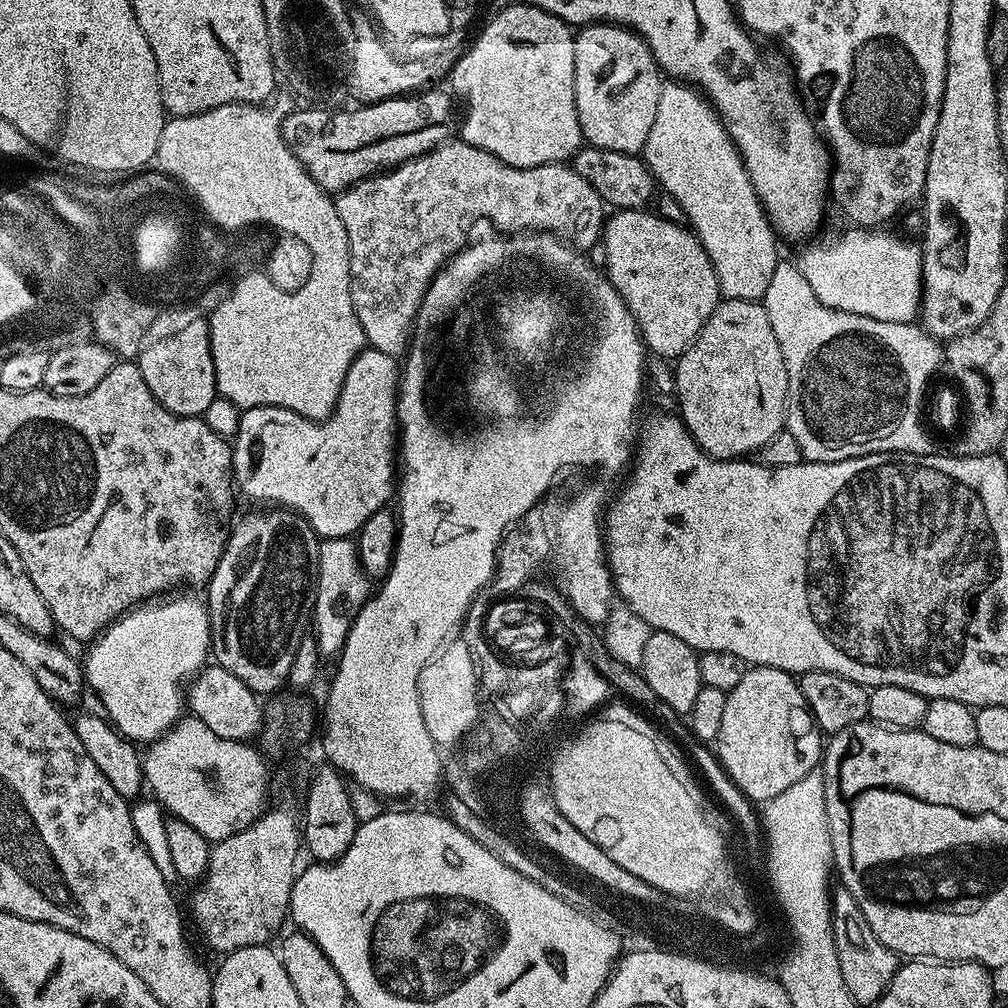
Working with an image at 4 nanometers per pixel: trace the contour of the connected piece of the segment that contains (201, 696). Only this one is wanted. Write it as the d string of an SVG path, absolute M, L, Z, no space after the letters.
M208 666L191 684L192 689L189 692L187 689L186 692L187 707L189 704L192 707L191 715L202 721L210 730L214 730L214 734L224 740L244 742L247 741L247 736L255 737L261 731L262 704L256 701L259 700L257 693L251 692L234 674L219 666Z

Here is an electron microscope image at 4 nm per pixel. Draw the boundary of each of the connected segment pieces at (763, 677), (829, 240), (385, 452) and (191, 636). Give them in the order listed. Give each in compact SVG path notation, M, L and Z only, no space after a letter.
M749 667L742 682L726 698L718 737L718 759L733 783L752 802L767 802L809 775L821 763L821 733L812 732L814 719L797 677L777 668Z
M860 225L844 227L842 231L825 231L810 243L795 259L799 272L814 290L815 296L827 308L838 312L854 313L882 322L910 324L919 315L920 299L923 296L923 247L916 241L910 242L882 228L861 228Z
M365 347L354 358L350 370L346 370L346 378L342 382L342 390L336 399L336 407L332 410L332 415L327 420L317 422L307 420L305 416L298 415L297 412L288 412L285 408L245 408L240 413L240 425L238 434L231 441L232 449L232 475L237 489L240 488L252 500L269 500L269 505L283 506L293 513L299 514L308 521L317 537L330 540L351 537L359 533L361 526L373 516L375 512L381 511L388 499L393 499L394 489L398 484L398 421L396 419L396 402L398 399L398 376L396 380L397 357L390 354L382 354L382 350Z
M168 600L165 604L152 603L156 602L133 607L127 614L107 625L106 631L95 641L97 644L89 650L88 657L82 660L82 676L87 687L89 684L100 695L100 700L108 711L107 719L114 725L115 730L132 742L155 741L177 723L181 715L180 704L182 708L180 683L184 679L187 681L193 674L199 673L205 667L204 659L207 656L209 659L210 656L212 626L209 613L201 601L200 604L196 600Z

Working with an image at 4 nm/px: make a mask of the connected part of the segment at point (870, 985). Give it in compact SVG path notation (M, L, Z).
M847 890L835 893L834 903L830 908L832 914L832 939L836 941L836 957L846 990L857 1005L875 1005L884 994L884 989L892 982L892 976L898 967L897 953L891 952L885 944L870 930L856 899Z

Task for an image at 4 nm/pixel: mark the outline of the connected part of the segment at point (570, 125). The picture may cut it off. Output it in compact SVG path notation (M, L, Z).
M520 2L517 8L504 8L500 12L500 16L496 16L492 20L492 24L485 26L480 37L472 44L472 49L457 62L451 65L450 80L452 76L451 91L457 97L468 103L468 113L464 116L464 125L459 125L458 136L464 143L474 146L478 150L484 150L489 155L509 164L514 168L533 168L534 166L542 166L543 164L563 164L571 161L572 157L580 151L585 143L584 135L580 129L578 122L578 114L576 113L576 99L574 98L574 32L569 25L558 19L554 14L550 14L541 8L530 6L527 2Z

